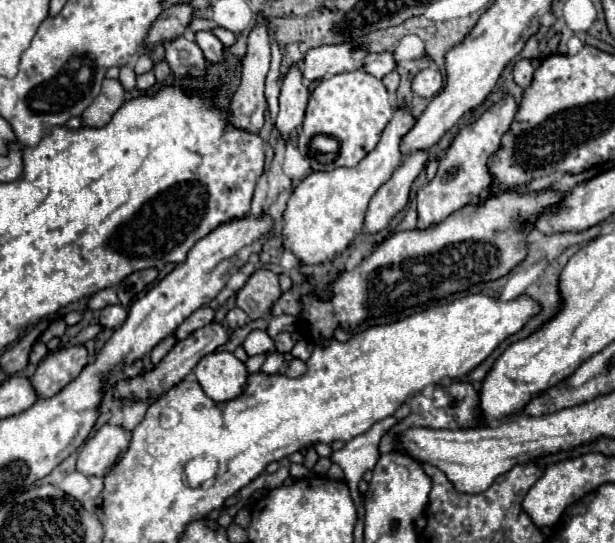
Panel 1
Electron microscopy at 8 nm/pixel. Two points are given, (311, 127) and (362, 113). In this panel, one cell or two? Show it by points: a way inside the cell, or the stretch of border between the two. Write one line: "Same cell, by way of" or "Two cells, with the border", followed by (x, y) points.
Same cell, by way of (336, 111)

